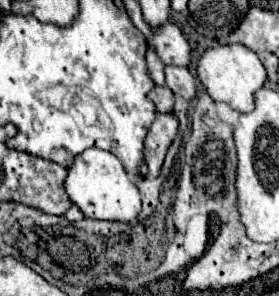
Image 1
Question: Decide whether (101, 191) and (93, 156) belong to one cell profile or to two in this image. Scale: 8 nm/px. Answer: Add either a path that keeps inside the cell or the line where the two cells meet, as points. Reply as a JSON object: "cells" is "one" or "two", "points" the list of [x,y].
{"cells":"one","points":[[91,174]]}

